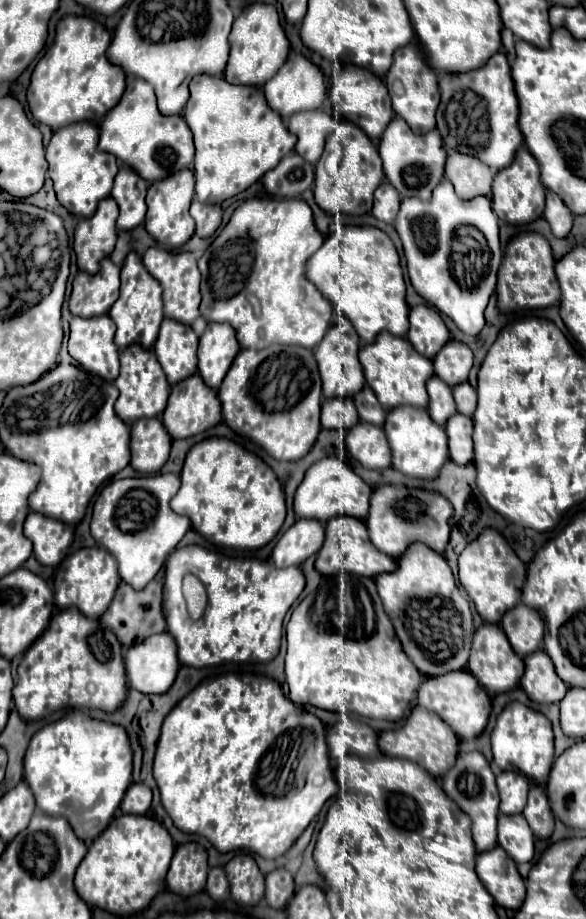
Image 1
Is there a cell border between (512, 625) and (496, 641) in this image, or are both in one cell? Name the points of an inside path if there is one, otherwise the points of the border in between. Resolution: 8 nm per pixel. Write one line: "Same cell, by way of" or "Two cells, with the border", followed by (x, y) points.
Two cells, with the border (500, 624), (500, 626), (503, 628), (504, 634), (507, 636), (508, 642), (511, 644), (512, 650), (515, 651), (515, 653), (519, 657), (523, 658)

